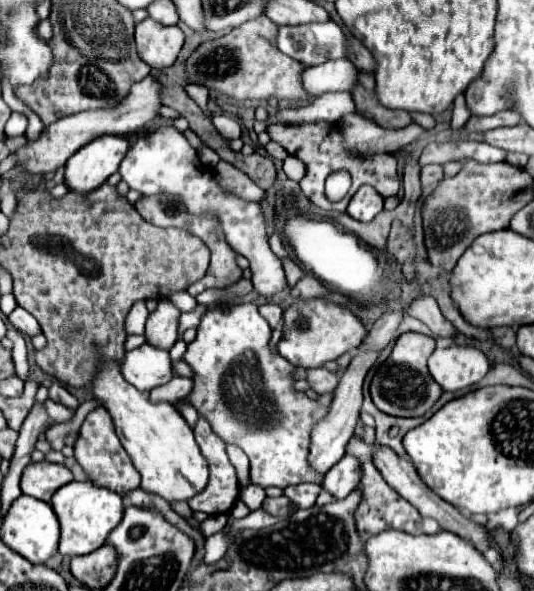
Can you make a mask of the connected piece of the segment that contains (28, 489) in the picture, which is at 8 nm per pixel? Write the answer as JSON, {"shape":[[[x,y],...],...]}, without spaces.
{"shape":[[[43,460],[39,464],[31,462],[23,470],[21,490],[27,496],[49,502],[51,496],[55,494],[55,490],[59,490],[67,482],[73,482],[73,474],[63,464],[53,464],[53,462],[47,462],[47,460]]]}

